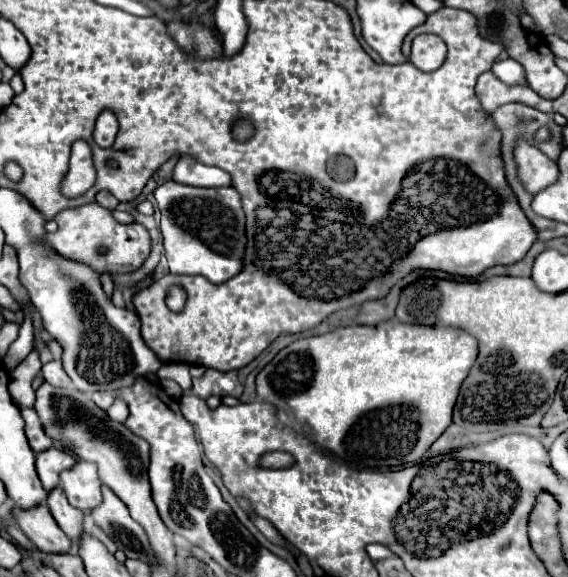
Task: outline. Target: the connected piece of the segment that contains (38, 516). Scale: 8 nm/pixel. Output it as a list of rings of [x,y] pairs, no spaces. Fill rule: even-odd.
[[[47,504],[17,512],[17,524],[45,554],[67,554],[71,550],[71,540],[63,534],[63,530],[59,530]]]

